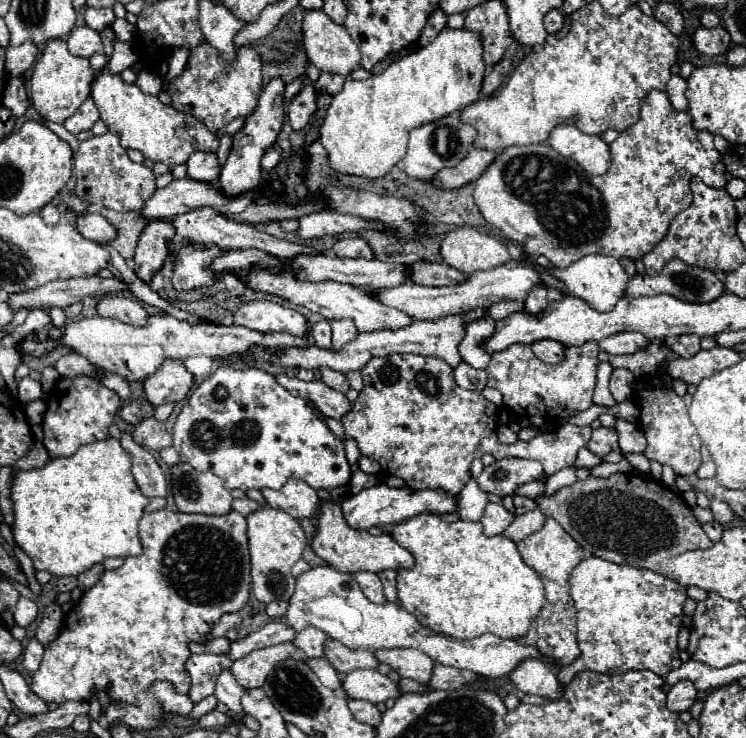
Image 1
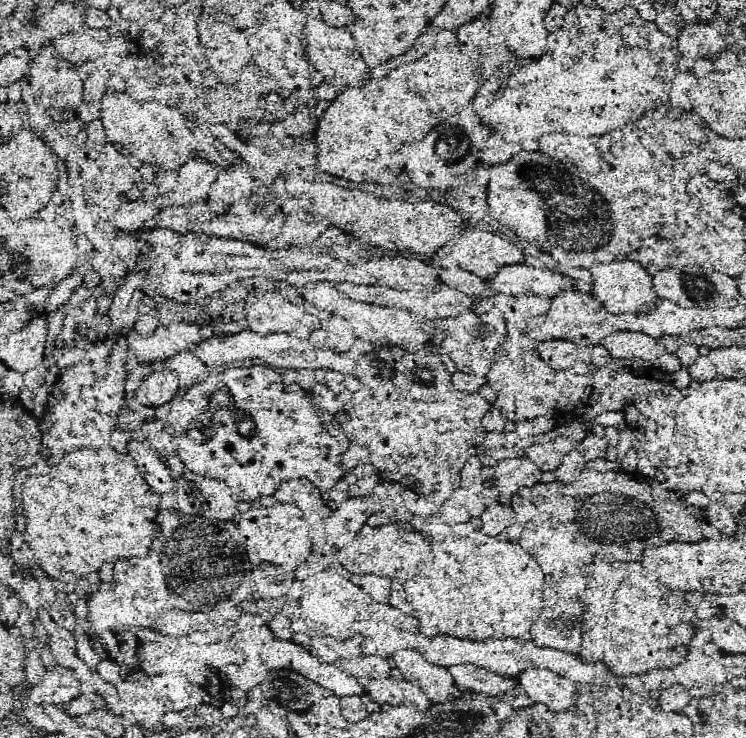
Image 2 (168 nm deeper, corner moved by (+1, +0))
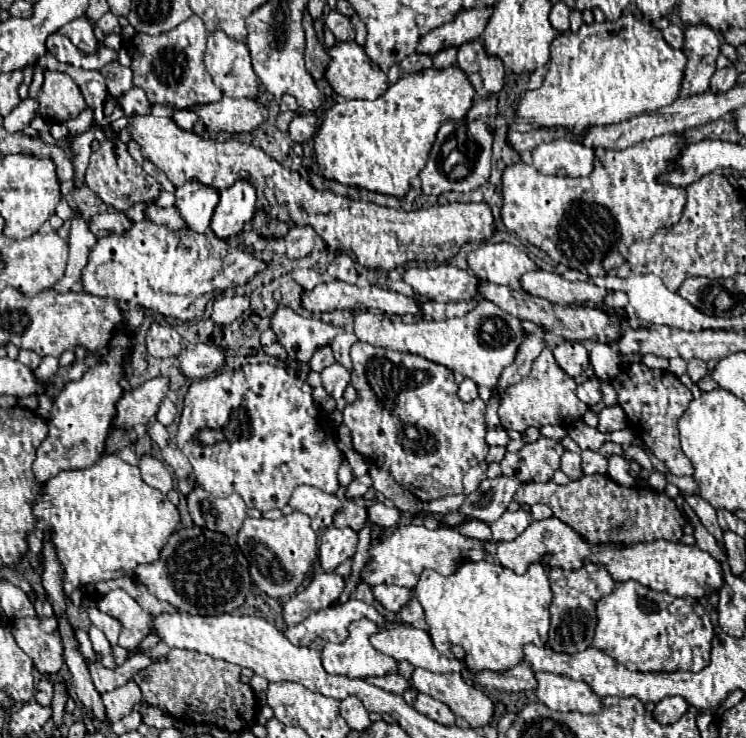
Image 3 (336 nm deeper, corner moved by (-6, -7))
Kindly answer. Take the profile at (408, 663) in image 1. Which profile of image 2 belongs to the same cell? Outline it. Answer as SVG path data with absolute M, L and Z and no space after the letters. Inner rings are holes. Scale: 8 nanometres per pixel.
M398 650L392 654L394 666L402 672L404 680L418 684L430 702L442 696L454 696L456 686L444 666L426 662L416 650Z

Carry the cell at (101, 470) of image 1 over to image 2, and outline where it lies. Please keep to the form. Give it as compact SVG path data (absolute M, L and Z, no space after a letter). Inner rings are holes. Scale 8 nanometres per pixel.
M110 446L102 448L74 448L68 450L60 462L44 472L28 472L24 476L24 520L26 540L36 556L40 568L58 582L78 582L80 578L96 572L102 564L114 562L122 556L146 554L154 534L154 516L158 514L158 494L134 470L128 454L118 454Z

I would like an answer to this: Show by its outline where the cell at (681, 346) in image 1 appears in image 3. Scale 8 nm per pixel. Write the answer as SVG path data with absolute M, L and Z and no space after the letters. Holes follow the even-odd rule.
M689 359L687 363L689 363L687 375L693 379L693 383L697 383L701 377L707 375L707 365L705 365L705 361L701 361L701 359Z

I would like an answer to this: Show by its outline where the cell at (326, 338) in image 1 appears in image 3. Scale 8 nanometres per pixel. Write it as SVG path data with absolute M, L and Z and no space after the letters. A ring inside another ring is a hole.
M327 345L327 347L321 347L321 349L315 351L315 355L313 355L311 361L309 361L309 367L311 367L311 371L321 373L325 367L329 367L329 365L333 365L333 363L335 363L333 351L331 351L331 347Z

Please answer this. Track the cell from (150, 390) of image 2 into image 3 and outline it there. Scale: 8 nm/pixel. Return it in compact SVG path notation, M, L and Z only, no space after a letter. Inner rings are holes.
M157 377L145 381L137 389L123 393L123 397L117 401L117 411L113 419L115 427L131 429L135 425L147 425L155 421L155 413L167 391L169 391L169 379Z

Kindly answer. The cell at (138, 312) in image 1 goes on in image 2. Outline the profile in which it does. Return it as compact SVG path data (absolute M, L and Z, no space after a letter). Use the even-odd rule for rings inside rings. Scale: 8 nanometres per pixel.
M142 315L138 316L138 322L136 322L136 326L134 326L134 332L138 334L138 336L152 336L158 328L160 328L160 324L158 324L156 318L151 315Z

